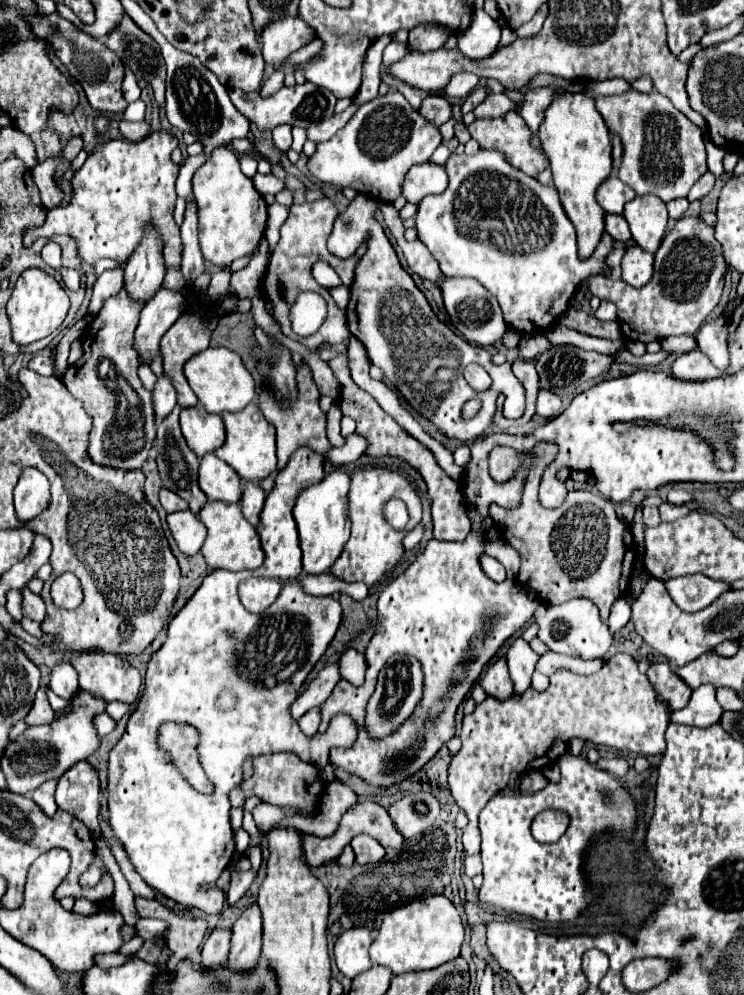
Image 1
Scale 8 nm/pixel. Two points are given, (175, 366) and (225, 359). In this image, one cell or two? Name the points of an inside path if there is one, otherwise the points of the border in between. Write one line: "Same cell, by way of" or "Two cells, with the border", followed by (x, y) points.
Two cells, with the border (199, 404), (198, 398), (188, 383), (184, 369), (192, 357), (204, 352), (210, 346)

